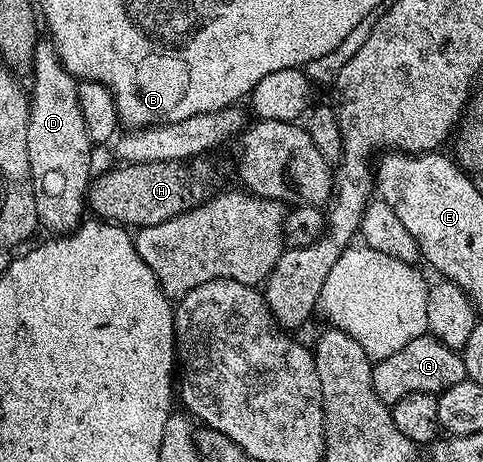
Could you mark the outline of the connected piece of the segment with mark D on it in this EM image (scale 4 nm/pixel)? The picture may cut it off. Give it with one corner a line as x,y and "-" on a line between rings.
38,40
33,52
31,76
33,93
31,89
27,159
34,171
37,220
53,232
50,234
68,235
76,230
87,213
95,142
87,135
87,123
83,123
83,111
79,111
78,78
72,77
67,67
63,67
52,41

